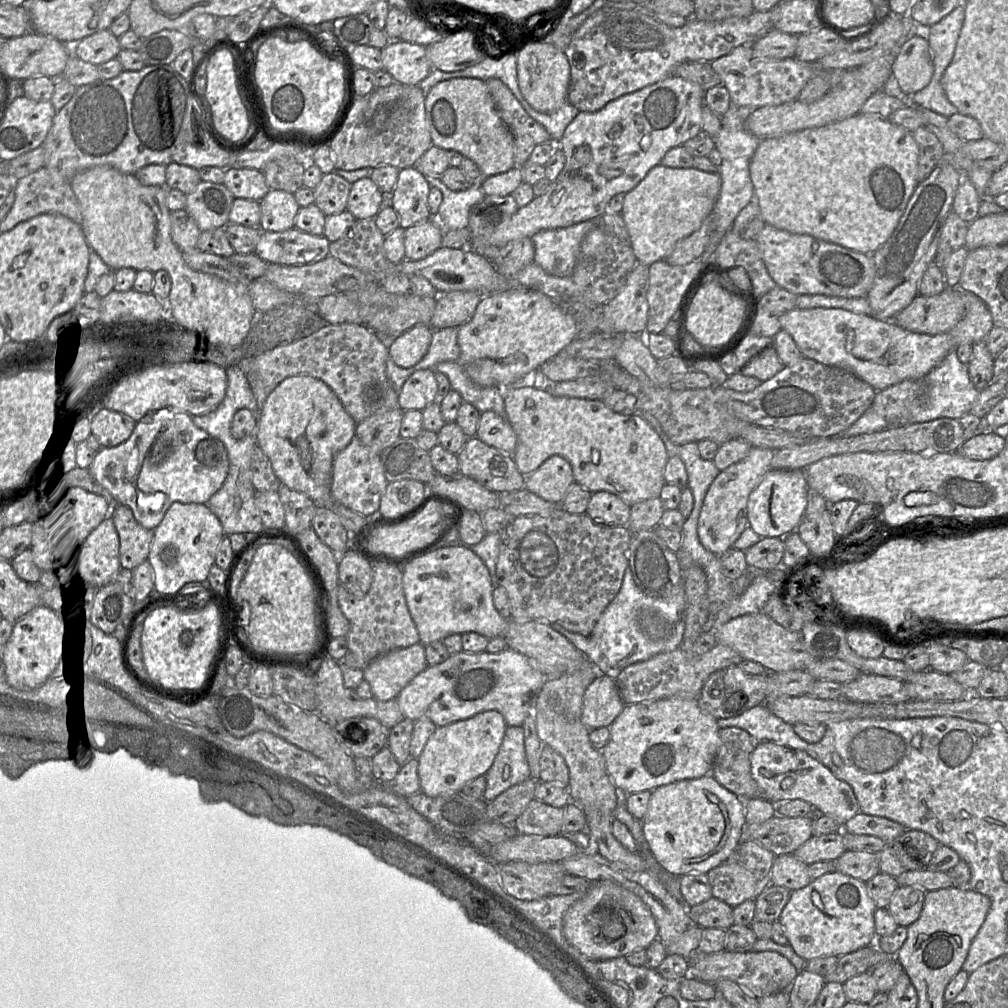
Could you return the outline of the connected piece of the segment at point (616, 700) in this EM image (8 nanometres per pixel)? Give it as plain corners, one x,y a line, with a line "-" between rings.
599,675
584,693
581,721
590,730
609,728
624,706
615,679

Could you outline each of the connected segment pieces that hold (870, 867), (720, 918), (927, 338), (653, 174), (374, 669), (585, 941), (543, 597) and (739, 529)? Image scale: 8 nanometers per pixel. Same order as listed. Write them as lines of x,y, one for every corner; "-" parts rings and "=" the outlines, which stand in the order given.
845,851
836,861
835,870
866,882
880,873
877,853
=
712,897
687,908
688,916
695,926
727,930
734,924
733,908
717,898
=
960,289
960,295
966,306
966,312
959,323
946,333
938,335
919,334
907,331
890,320
878,320
875,317
838,308
794,308
780,317
781,328
788,332
801,351
803,357
824,365
842,368
852,372
876,391
881,391
904,380
923,380
934,367
940,364
946,355
961,344
973,344
984,341
993,327
992,316
987,306
975,294
=
658,164
632,190
624,195
621,215
637,263
650,266
665,260
676,244
699,229
711,214
721,187
717,172
696,168
670,168
=
419,642
375,658
363,668
363,679
369,683
374,698
388,701
427,666
425,647
=
612,881
593,885
566,912
563,932
568,942
592,960
627,956
658,940
658,928
647,905
632,891
=
558,508
549,517
539,515
517,516
513,517
506,528
500,533
499,540
499,555
496,564
496,585
501,586
506,590
510,603
511,618
509,620
518,623
525,623
530,621
557,623
566,630
578,633
581,635
588,635
591,633
597,620
600,618
606,607
617,595
625,570
628,566
629,545
630,545
631,531
627,526
610,526
604,523
592,520
586,514
573,515
569,514
562,508
=
752,447
739,462
730,465
716,476
707,490
697,523
697,534
702,546
715,555
730,548
748,526
747,503
750,493
771,469
774,450

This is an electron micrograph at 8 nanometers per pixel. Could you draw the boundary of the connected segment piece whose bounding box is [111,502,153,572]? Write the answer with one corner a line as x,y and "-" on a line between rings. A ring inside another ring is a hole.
112,505
111,517
119,536
119,557
122,571
132,572
148,560
153,531
142,527
131,509
125,505

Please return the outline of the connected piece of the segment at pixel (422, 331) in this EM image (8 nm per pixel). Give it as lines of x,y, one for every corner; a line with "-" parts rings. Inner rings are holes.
416,324
392,341
388,355
398,366
412,367
425,356
431,337
432,329
429,325

